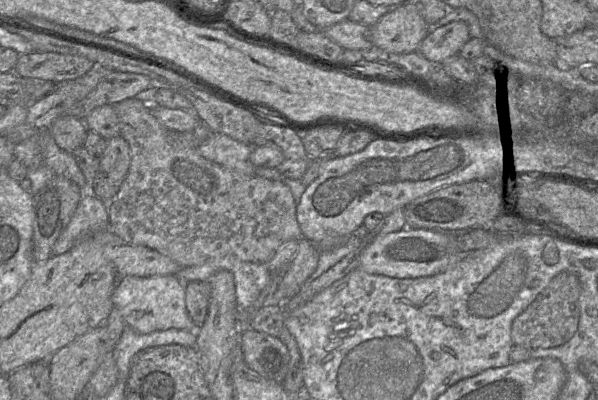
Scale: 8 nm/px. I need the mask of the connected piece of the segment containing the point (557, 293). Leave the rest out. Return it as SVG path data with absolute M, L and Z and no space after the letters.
M569 272L557 274L535 300L512 323L511 337L515 345L528 349L558 347L576 333L580 318L580 283Z

